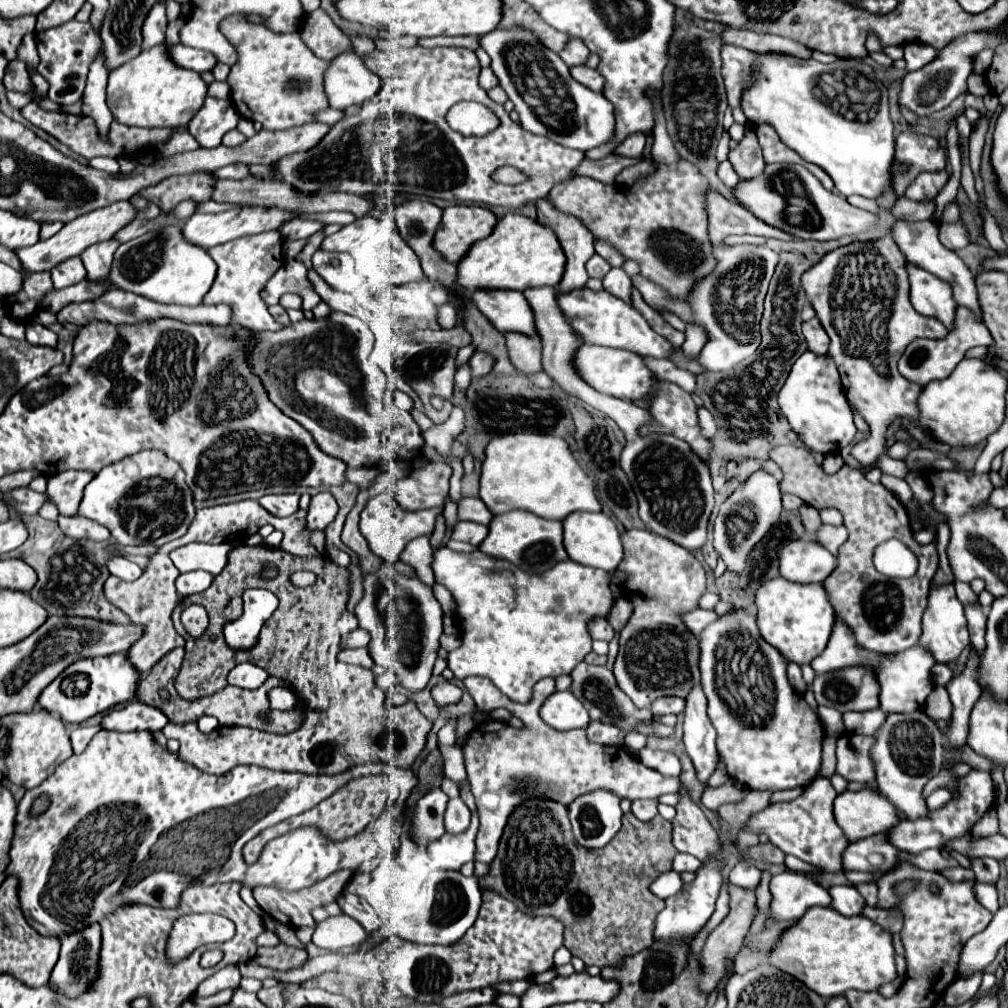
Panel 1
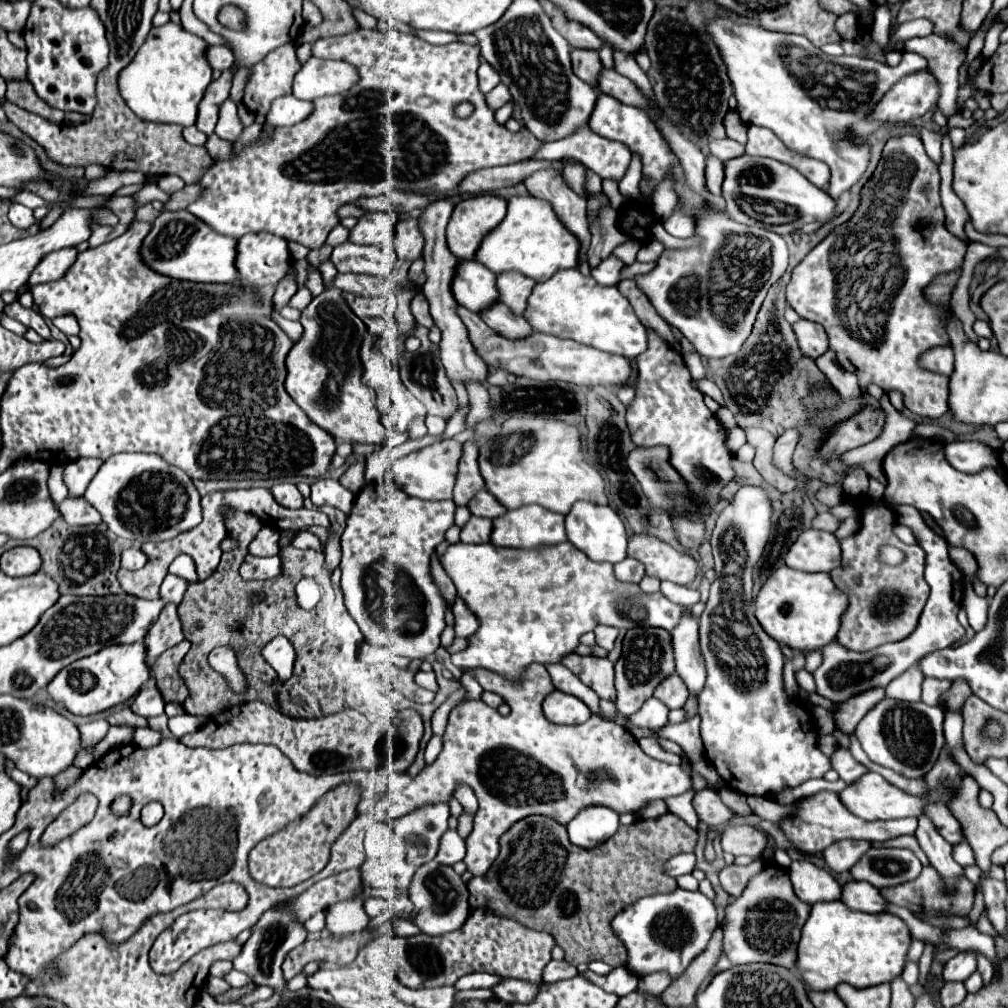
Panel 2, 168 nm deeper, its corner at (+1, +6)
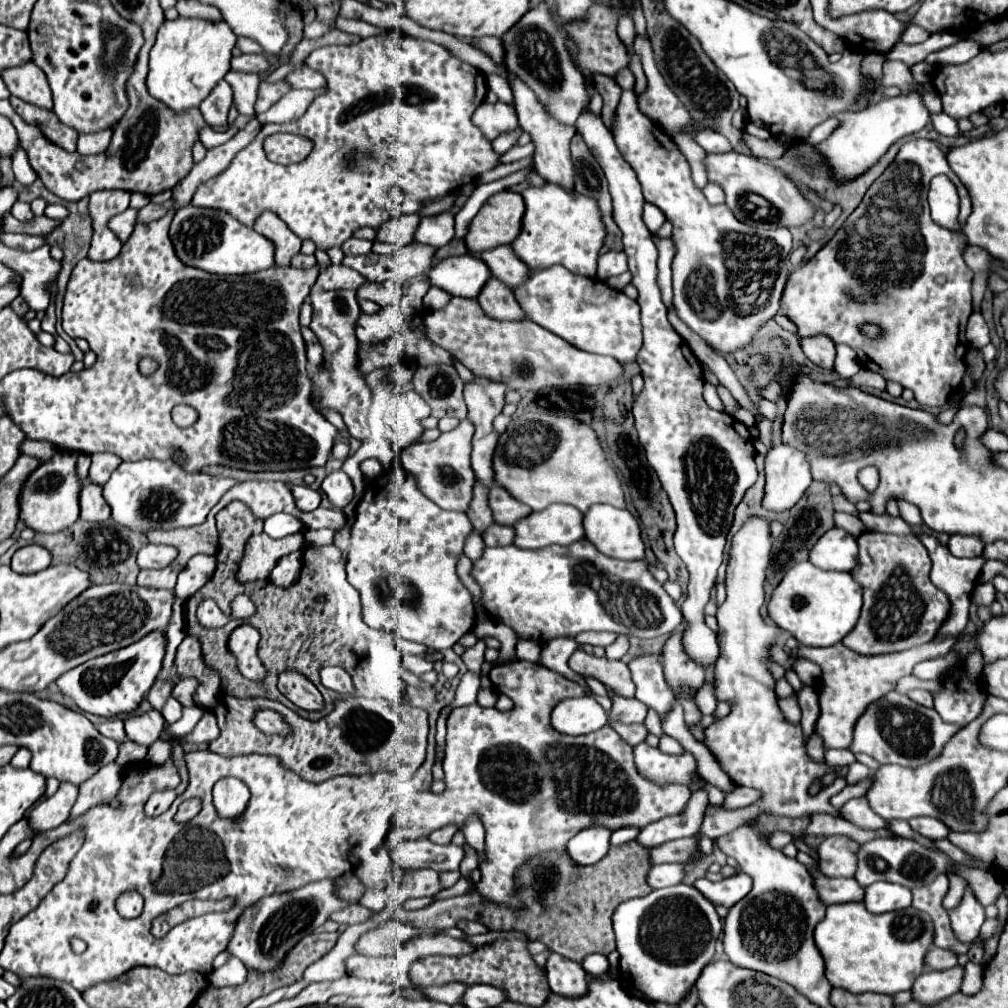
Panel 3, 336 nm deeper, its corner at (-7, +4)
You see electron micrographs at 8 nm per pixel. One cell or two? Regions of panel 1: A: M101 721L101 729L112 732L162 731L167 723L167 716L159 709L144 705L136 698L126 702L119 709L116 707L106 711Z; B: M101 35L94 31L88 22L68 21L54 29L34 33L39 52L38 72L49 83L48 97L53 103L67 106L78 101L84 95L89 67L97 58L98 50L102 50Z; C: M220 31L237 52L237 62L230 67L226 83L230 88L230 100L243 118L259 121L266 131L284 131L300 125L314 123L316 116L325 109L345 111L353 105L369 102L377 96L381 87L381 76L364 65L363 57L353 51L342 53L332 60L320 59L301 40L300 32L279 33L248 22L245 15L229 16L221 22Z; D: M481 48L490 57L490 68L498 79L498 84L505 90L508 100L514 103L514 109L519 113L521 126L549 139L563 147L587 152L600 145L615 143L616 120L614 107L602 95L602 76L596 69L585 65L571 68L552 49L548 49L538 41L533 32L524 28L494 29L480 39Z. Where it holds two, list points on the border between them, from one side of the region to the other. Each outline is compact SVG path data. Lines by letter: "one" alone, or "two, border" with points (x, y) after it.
A: one
B: one
C: two, border (331, 60), (324, 73), (323, 81), (324, 93), (330, 107)
D: two, border (570, 68), (569, 74), (575, 80), (595, 91), (601, 92)

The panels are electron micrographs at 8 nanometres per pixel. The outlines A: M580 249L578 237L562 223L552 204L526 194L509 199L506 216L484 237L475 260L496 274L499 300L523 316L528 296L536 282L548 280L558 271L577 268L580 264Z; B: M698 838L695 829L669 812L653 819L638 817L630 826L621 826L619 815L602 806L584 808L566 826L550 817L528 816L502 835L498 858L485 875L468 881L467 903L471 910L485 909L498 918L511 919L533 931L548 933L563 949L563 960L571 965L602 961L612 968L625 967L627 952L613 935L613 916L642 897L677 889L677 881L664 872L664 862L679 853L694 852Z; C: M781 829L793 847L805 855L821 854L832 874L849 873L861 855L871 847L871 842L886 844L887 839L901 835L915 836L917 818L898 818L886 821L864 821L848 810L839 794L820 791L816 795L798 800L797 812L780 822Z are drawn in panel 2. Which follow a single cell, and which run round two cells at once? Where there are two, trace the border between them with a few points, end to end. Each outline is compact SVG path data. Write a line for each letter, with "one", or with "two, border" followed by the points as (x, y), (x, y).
A: two, border (496, 274), (506, 270), (516, 270), (537, 281)
B: two, border (620, 825), (609, 838), (591, 849), (573, 843), (568, 837), (566, 826)
C: two, border (870, 842), (865, 839), (842, 838), (826, 846), (821, 854)

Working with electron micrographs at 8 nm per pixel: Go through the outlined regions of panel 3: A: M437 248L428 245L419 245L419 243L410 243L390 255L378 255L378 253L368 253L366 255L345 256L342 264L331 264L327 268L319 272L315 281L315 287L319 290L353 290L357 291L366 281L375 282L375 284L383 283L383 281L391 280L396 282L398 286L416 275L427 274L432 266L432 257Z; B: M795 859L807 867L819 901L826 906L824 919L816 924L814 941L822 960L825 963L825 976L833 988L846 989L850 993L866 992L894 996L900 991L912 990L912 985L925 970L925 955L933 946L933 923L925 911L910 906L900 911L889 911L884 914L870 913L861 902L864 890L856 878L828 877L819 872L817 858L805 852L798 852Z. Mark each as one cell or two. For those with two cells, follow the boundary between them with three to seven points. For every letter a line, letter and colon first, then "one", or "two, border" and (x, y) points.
A: two, border (341, 264), (353, 268), (367, 280)
B: two, border (860, 902), (848, 901), (832, 903), (826, 906)

